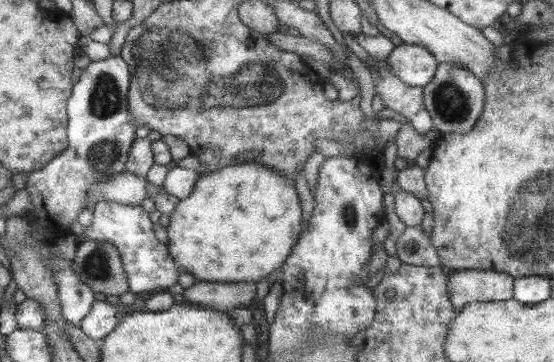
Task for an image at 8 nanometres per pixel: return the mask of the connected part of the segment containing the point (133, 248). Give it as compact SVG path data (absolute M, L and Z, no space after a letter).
M100 201L93 207L94 217L89 227L85 227L87 239L110 242L120 251L133 293L149 292L153 294L174 286L180 278L181 267L154 234L154 223L150 212L141 205L126 205L110 201Z

